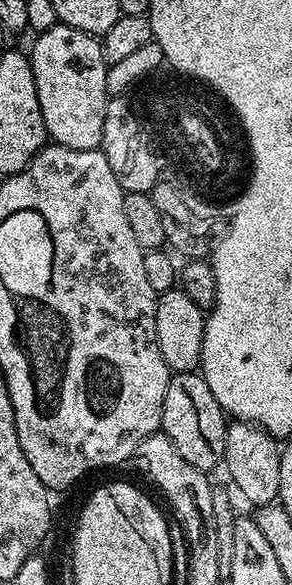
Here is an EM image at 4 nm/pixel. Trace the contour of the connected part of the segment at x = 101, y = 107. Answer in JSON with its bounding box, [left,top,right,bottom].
[30,23,110,151]

